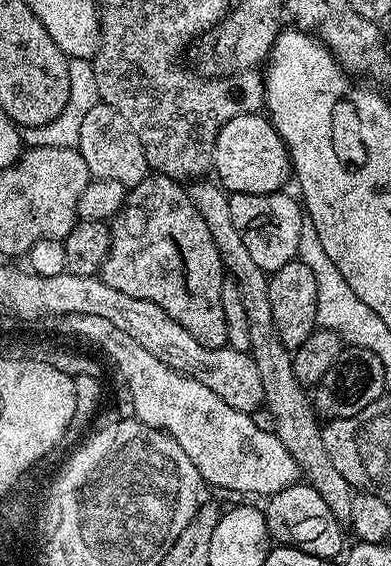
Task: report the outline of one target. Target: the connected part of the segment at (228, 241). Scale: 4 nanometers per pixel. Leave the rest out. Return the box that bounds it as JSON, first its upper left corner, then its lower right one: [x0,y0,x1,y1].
[190,178,353,522]

